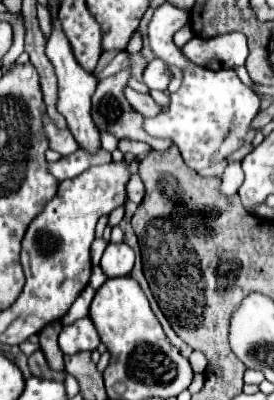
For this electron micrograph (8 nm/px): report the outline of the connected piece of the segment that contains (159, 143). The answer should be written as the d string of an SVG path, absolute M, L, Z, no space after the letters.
M123 68L121 72L117 72L117 74L109 76L109 78L103 78L103 80L97 84L97 90L95 90L95 94L93 94L93 112L91 112L97 128L115 134L119 140L127 136L127 138L133 138L133 140L147 142L147 144L149 144L151 148L155 148L155 150L167 150L173 142L171 142L169 138L153 138L153 136L149 136L149 134L143 130L143 120L145 120L145 118L127 102L123 90L127 88L129 76L131 76L129 68Z

